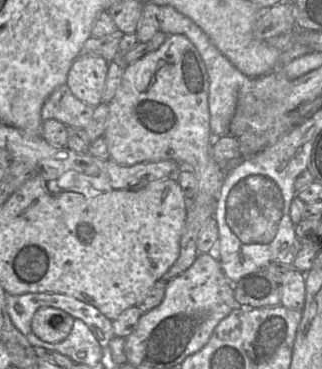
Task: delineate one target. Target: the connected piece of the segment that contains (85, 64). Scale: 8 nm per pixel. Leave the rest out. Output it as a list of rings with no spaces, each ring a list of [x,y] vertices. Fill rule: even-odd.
[[[79,55],[71,66],[66,85],[76,98],[96,107],[102,102],[109,62],[98,55]]]

